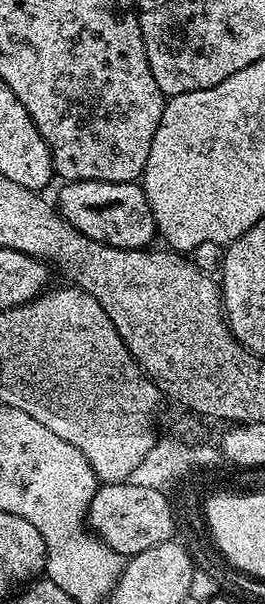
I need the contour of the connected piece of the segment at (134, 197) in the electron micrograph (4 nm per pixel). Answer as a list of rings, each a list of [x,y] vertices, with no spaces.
[[[69,180],[60,192],[58,211],[70,226],[74,226],[86,238],[107,244],[109,248],[148,248],[151,240],[157,239],[156,223],[146,202],[143,187],[133,182],[102,182],[101,180]]]

